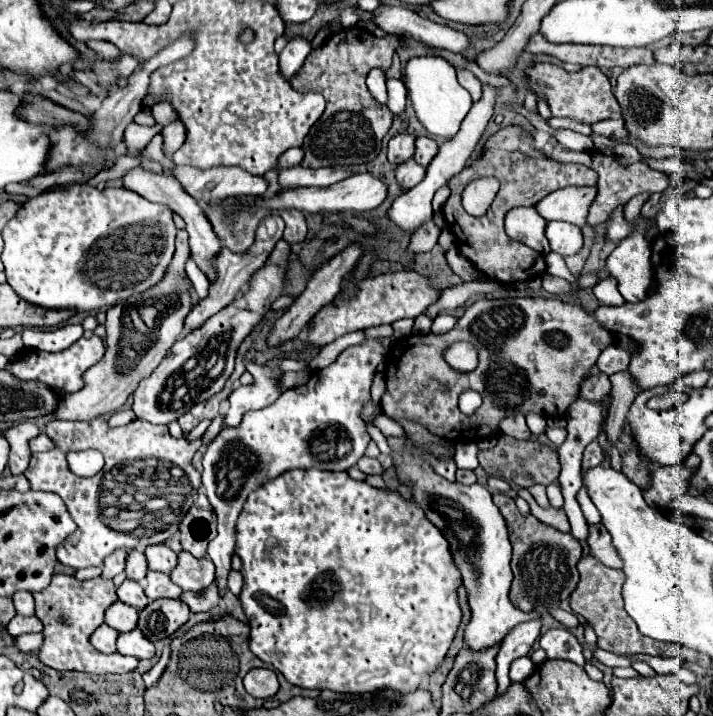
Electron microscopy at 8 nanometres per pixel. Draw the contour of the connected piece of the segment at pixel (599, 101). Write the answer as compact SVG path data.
M535 64L527 70L527 74L531 78L531 88L537 92L537 96L543 96L549 102L555 118L571 118L581 124L595 124L619 112L609 78L597 66L583 66L577 72L567 72L555 64Z

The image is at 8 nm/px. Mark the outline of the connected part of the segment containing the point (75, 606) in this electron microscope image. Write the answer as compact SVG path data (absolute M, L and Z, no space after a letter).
M55 574L45 590L33 592L33 598L35 598L35 616L45 624L43 628L45 642L37 652L43 664L55 670L81 670L89 674L111 674L111 672L123 674L133 672L139 666L137 658L129 658L119 653L103 654L93 650L93 646L89 644L91 624L101 624L107 606L111 606L117 600L115 586L111 580L93 578L79 582L69 574Z

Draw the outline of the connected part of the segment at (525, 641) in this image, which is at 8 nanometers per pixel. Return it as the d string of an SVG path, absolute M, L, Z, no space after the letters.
M529 620L529 622L523 622L523 624L517 624L509 636L505 636L503 644L501 644L501 650L497 654L497 692L503 694L509 686L509 666L515 658L519 656L527 656L531 652L531 646L533 642L539 638L539 628L541 628L541 622L539 620Z

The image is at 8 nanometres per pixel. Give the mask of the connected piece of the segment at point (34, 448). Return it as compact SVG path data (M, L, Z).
M45 432L35 436L29 444L31 444L31 452L45 452L45 450L53 450L55 448L53 440L49 440L49 436L45 436Z

